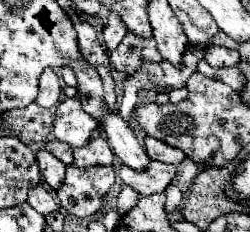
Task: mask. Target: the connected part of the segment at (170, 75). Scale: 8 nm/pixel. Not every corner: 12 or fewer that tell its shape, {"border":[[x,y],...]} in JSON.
{"border":[[190,48],[182,66],[144,64],[124,82],[120,116],[130,120],[138,90],[184,88],[204,52]]}

